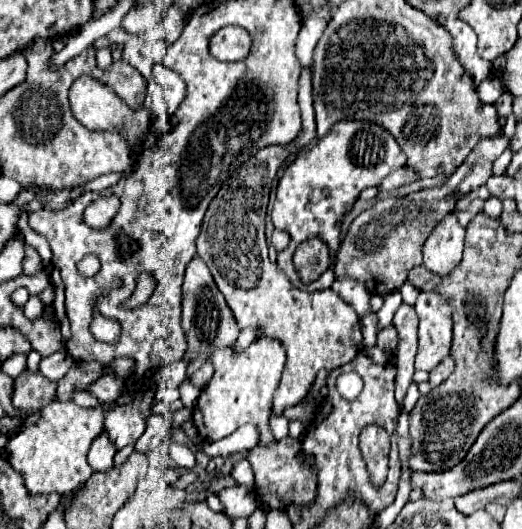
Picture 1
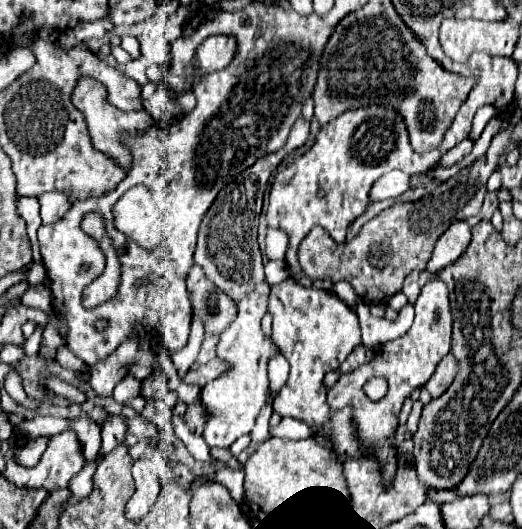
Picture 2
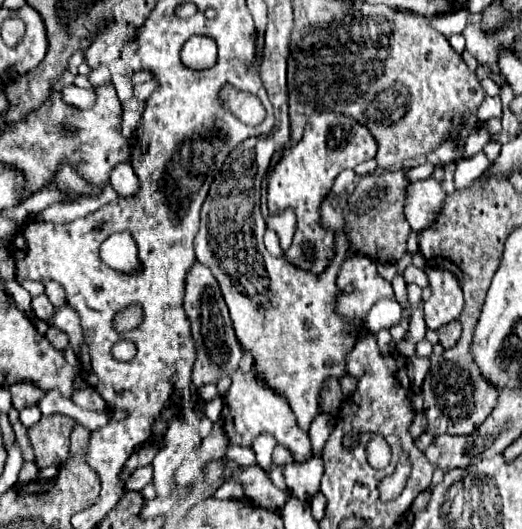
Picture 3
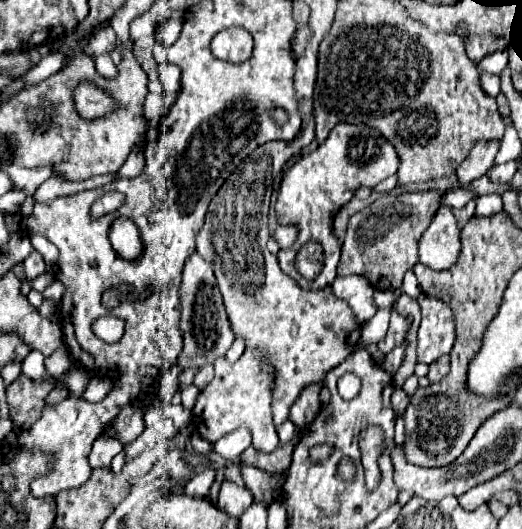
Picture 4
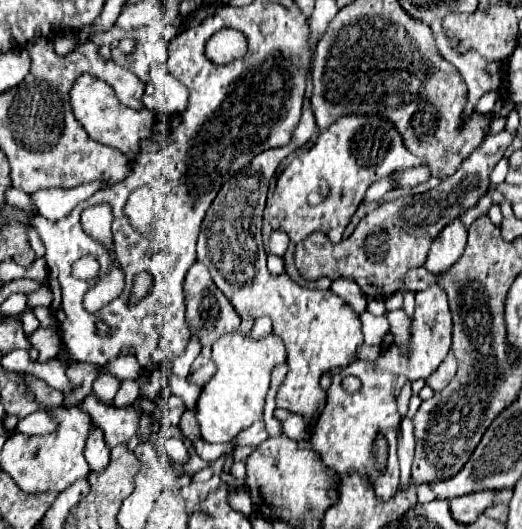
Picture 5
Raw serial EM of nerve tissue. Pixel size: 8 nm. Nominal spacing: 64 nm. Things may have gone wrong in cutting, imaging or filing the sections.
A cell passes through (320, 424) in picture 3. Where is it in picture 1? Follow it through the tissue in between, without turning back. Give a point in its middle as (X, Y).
(279, 425)

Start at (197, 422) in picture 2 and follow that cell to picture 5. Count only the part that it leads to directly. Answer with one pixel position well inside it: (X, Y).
(189, 424)

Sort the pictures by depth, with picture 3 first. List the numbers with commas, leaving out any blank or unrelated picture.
3, 4, 1, 5, 2

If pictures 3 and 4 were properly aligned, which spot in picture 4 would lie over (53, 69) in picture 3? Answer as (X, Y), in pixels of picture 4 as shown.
(88, 38)

